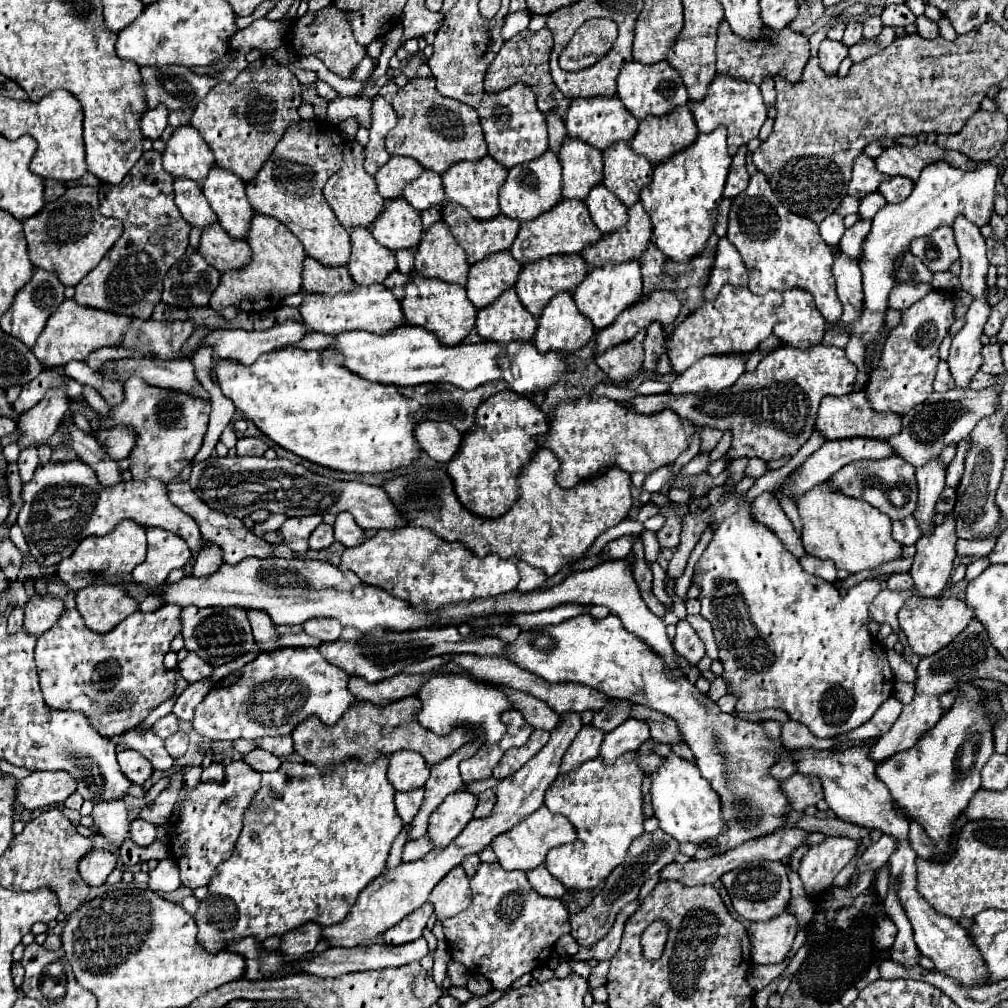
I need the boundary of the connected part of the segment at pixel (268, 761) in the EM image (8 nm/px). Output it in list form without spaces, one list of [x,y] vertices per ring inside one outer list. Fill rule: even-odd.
[[[252,750],[248,754],[242,756],[242,760],[252,766],[256,772],[272,772],[272,770],[278,770],[278,766],[282,764],[280,758],[276,758],[274,754],[266,752],[266,750]]]

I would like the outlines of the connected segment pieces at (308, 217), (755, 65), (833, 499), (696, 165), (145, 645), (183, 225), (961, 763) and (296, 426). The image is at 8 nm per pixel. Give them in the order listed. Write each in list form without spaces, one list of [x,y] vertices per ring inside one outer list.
[[[300,120],[284,132],[278,146],[274,146],[272,154],[256,174],[254,182],[246,184],[246,194],[254,212],[280,220],[302,242],[308,256],[316,258],[322,264],[332,264],[332,266],[344,266],[350,256],[350,236],[344,230],[344,226],[340,226],[332,208],[326,204],[322,196],[326,180],[330,178],[330,174],[336,172],[336,168],[342,166],[342,146],[344,138],[336,126],[328,126],[324,120]]]
[[[722,20],[720,28],[718,28],[716,56],[718,56],[716,70],[720,74],[728,74],[728,76],[734,76],[734,78],[740,78],[746,82],[754,82],[754,84],[760,84],[762,78],[766,78],[766,76],[782,74],[786,80],[796,82],[796,80],[800,80],[802,68],[810,58],[810,46],[808,46],[806,36],[796,34],[790,28],[784,28],[780,32],[772,30],[772,28],[762,28],[760,38],[746,40],[746,38],[740,38],[738,34],[734,34],[732,28],[728,26],[728,22]]]
[[[822,482],[794,498],[802,520],[802,544],[804,550],[816,558],[832,560],[838,570],[856,574],[860,570],[876,568],[888,560],[900,558],[900,544],[892,538],[892,522],[886,514],[866,504],[864,500],[848,498],[834,490],[828,482]]]
[[[718,126],[712,134],[698,134],[682,152],[672,154],[654,166],[652,182],[642,188],[640,202],[652,218],[654,244],[664,256],[676,262],[688,262],[692,256],[700,254],[716,222],[716,208],[722,200],[730,162],[726,130]]]
[[[164,604],[156,612],[134,612],[106,634],[98,634],[86,628],[78,610],[64,610],[64,614],[56,620],[56,626],[38,638],[34,650],[44,702],[52,710],[82,712],[92,728],[98,730],[104,738],[114,738],[136,728],[154,708],[174,696],[176,672],[166,670],[162,660],[170,650],[170,642],[176,634],[180,634],[180,608],[172,604]]]
[[[144,152],[142,158],[136,162],[136,166],[126,174],[126,178],[120,184],[102,184],[100,186],[100,212],[104,216],[112,216],[122,220],[124,234],[118,238],[118,242],[108,250],[108,254],[102,258],[102,262],[76,286],[74,300],[82,306],[90,306],[104,312],[116,312],[124,316],[138,316],[138,318],[150,318],[154,306],[160,302],[160,286],[170,270],[170,266],[186,252],[188,246],[188,232],[190,224],[182,218],[180,210],[174,204],[174,188],[172,188],[174,176],[168,174],[162,168],[162,156],[160,152]]]
[[[964,684],[960,686],[952,708],[938,720],[938,726],[928,730],[912,750],[904,750],[894,754],[894,758],[876,764],[876,776],[886,784],[900,808],[924,826],[926,834],[934,840],[938,854],[948,854],[950,826],[980,788],[980,770],[994,754],[992,730],[994,722],[984,704],[984,690],[974,684]]]
[[[284,346],[262,354],[254,366],[218,360],[216,380],[224,396],[228,396],[236,410],[254,422],[262,434],[296,456],[320,466],[342,472],[388,472],[398,466],[408,466],[418,458],[420,448],[412,428],[424,418],[422,408],[410,398],[402,396],[396,386],[380,386],[378,382],[368,382],[358,374],[344,370],[344,366],[336,362],[336,350],[302,350]]]

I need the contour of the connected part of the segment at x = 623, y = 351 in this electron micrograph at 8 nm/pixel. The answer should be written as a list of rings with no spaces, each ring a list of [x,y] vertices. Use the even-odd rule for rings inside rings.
[[[640,330],[640,334],[632,338],[632,342],[622,342],[622,346],[612,346],[604,352],[598,352],[594,356],[594,362],[616,382],[624,382],[636,376],[644,360],[644,348],[642,348],[644,334],[646,332]]]

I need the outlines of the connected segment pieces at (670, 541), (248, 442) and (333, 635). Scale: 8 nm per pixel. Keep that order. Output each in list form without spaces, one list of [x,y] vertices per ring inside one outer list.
[[[668,518],[666,524],[663,525],[660,532],[656,532],[658,536],[658,544],[662,550],[668,548],[676,548],[680,542],[680,535],[682,531],[682,520],[680,518]]]
[[[240,438],[236,444],[238,456],[264,456],[268,450],[268,444],[260,438]]]
[[[314,618],[314,620],[308,620],[302,628],[304,628],[304,632],[308,636],[320,638],[322,642],[334,642],[334,640],[338,640],[338,636],[342,632],[342,626],[336,620],[330,620],[330,618]]]

